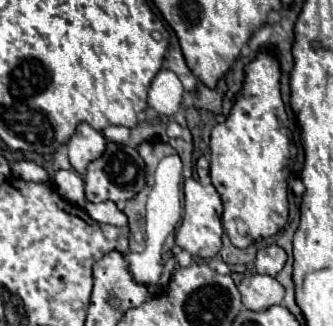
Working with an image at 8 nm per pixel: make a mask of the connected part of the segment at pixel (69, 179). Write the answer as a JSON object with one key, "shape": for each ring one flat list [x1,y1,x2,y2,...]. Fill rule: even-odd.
{"shape":[[57,170,53,174,53,186,67,202,75,206,85,206,87,198,83,192,83,178,75,170]]}

